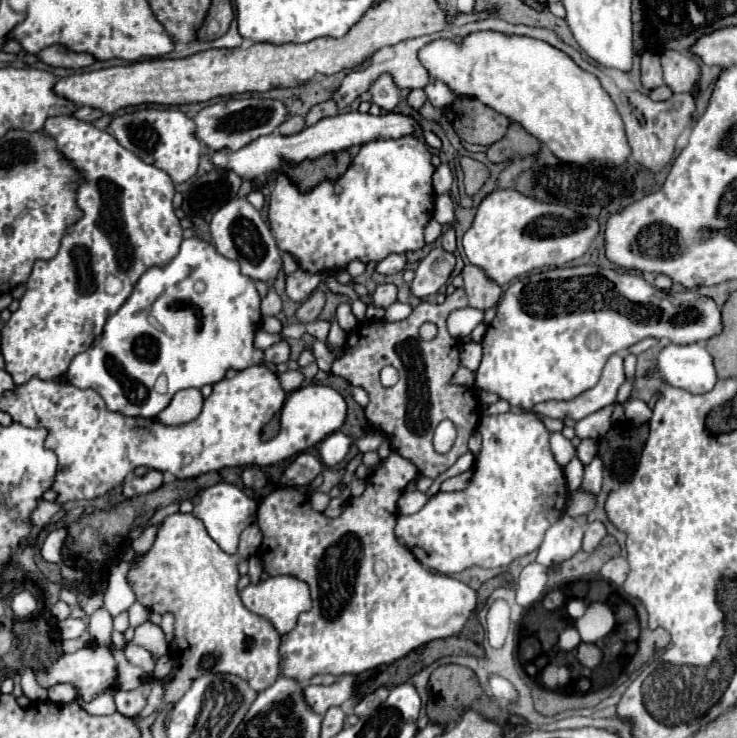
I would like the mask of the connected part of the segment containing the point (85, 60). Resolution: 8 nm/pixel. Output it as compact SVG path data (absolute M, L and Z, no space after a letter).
M48 46L38 52L38 60L42 60L48 66L60 66L60 68L84 68L94 62L90 54L76 54L66 50L64 46Z

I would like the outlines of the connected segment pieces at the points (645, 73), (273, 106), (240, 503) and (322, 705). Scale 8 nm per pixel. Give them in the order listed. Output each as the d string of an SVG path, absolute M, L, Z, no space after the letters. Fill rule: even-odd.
M646 50L642 54L642 86L646 90L654 90L654 88L658 88L662 84L664 84L664 78L662 78L660 58L658 58L658 54Z
M230 98L218 104L212 104L198 112L194 118L196 122L196 136L210 148L222 150L222 146L230 146L238 150L238 146L246 146L246 142L254 142L254 138L272 134L284 120L288 118L288 110L284 102L274 98Z
M218 482L218 484L206 488L206 490L200 494L198 502L194 504L192 514L194 514L198 520L202 520L208 536L210 536L226 554L234 554L236 548L238 548L238 538L240 538L242 530L248 528L248 526L256 520L256 508L258 508L258 504L256 504L252 498L248 498L238 486L228 484L228 482Z
M344 676L334 686L312 686L312 684L304 686L302 694L312 712L324 714L330 706L340 706L352 698L354 682L356 682L354 676Z

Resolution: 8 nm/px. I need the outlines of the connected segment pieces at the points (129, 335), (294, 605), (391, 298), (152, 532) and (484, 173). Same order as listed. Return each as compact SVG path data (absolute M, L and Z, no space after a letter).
M192 236L192 238L188 238L188 240L184 240L184 242L180 244L180 252L178 252L166 266L152 266L150 270L146 270L146 272L140 276L140 280L138 280L136 286L134 286L132 296L124 302L124 306L122 306L114 316L108 318L108 322L106 322L106 326L104 326L104 332L102 332L102 336L98 338L98 342L96 342L90 350L78 354L78 356L72 360L72 364L70 364L68 372L66 372L66 380L68 380L70 384L74 384L74 386L94 388L94 390L104 398L106 406L108 406L110 410L114 410L114 412L122 412L122 414L126 414L126 416L156 418L156 416L168 406L170 398L172 398L178 390L190 388L190 386L192 386L192 388L202 388L202 386L206 386L206 384L216 384L216 382L220 382L220 380L226 376L226 372L228 372L230 368L234 368L234 370L244 370L246 366L260 364L262 358L264 358L264 352L262 352L262 350L256 350L256 348L252 346L252 340L254 340L254 334L256 334L256 324L260 324L260 320L262 320L262 314L260 314L260 294L258 294L258 290L256 290L256 286L254 286L254 280L252 280L252 278L246 278L244 274L240 274L238 262L222 256L210 242L204 242L204 240L196 238L196 236Z
M274 576L250 584L240 592L240 598L248 610L268 618L280 634L296 626L300 612L310 610L308 586L290 576Z
M382 284L382 286L378 286L376 288L376 292L374 292L374 304L376 306L384 306L384 308L388 308L390 304L394 304L396 302L396 286L394 284Z
M150 524L148 528L144 528L144 530L140 532L140 536L138 536L136 540L132 540L132 548L134 548L136 554L146 554L146 552L152 548L152 540L154 540L156 534L158 534L158 526L160 526L160 524Z
M468 156L460 158L460 166L462 166L462 172L464 172L466 194L474 196L480 190L480 186L488 180L490 172L488 172L488 168L482 162L476 162L476 160L468 158Z

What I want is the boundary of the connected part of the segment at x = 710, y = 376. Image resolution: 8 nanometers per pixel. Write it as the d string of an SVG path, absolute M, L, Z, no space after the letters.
M668 344L656 358L656 376L690 394L710 392L716 384L712 356L702 344Z

